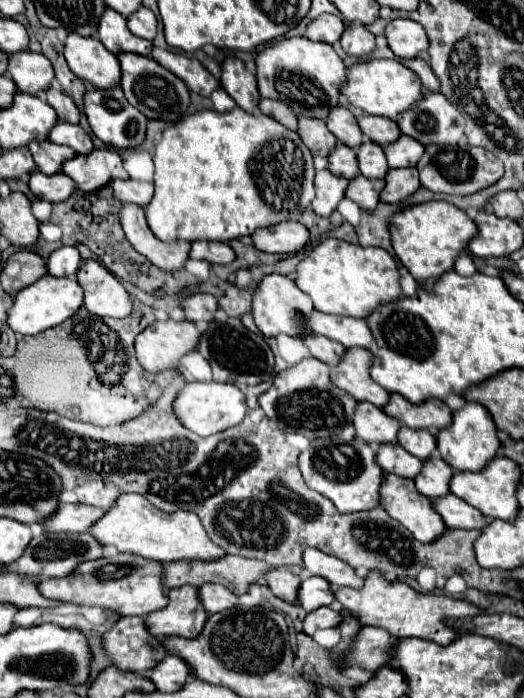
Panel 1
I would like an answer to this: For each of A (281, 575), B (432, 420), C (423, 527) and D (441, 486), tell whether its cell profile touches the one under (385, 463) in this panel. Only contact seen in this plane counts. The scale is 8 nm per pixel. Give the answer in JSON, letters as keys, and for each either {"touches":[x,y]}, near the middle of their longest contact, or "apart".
{"A":"apart","B":"apart","C":{"touches":[398,475]},"D":{"touches":[419,470]}}

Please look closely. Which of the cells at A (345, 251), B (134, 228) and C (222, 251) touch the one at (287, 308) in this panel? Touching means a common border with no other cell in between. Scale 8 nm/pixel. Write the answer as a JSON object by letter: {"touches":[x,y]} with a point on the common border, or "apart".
{"A":{"touches":[304,292]},"B":"apart","C":"apart"}

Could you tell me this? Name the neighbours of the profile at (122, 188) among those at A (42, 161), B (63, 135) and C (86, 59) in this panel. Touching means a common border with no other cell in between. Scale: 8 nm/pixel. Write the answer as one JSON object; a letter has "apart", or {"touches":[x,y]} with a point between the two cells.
{"A":"apart","B":"apart","C":"apart"}

